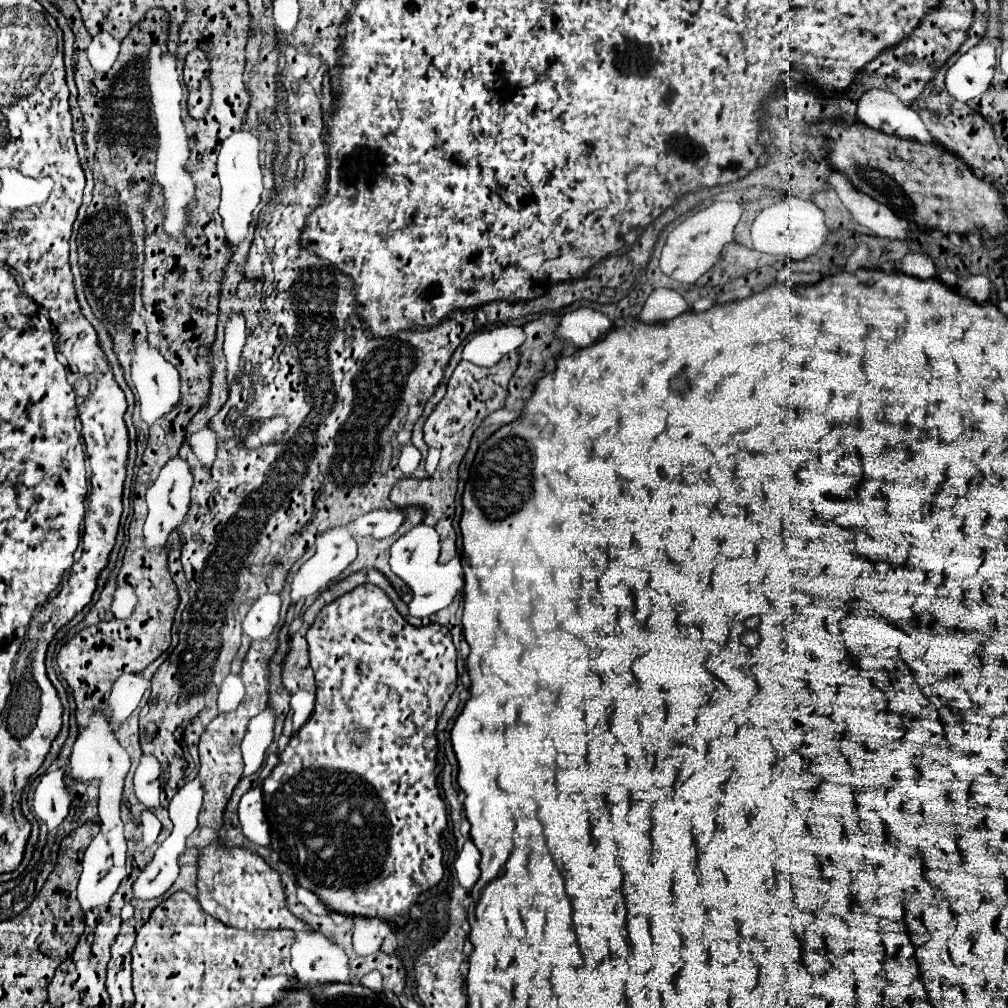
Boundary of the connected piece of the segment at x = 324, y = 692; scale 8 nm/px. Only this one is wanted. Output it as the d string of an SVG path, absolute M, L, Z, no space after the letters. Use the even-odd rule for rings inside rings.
M362 584L354 588L352 592L340 596L332 604L328 604L312 624L312 628L306 634L308 646L310 646L310 664L316 676L316 708L310 716L310 720L290 738L288 748L280 754L280 762L272 770L272 774L264 780L264 804L266 804L266 818L270 822L270 848L278 854L278 858L294 872L296 882L302 888L312 890L326 906L330 906L336 912L342 914L354 914L354 916L370 916L370 918L382 918L388 922L398 922L402 912L408 912L410 906L416 902L416 898L424 892L436 886L442 876L442 848L440 848L440 834L448 824L446 818L446 804L440 800L438 786L436 786L436 750L428 750L424 746L424 740L428 736L434 736L438 716L442 714L448 698L456 690L458 684L458 672L456 672L456 646L452 642L452 636L448 628L440 624L430 626L412 626L408 624L398 610L394 608L392 600L386 596L384 590L380 590L374 584ZM354 728L362 728L368 738L366 742L356 748L348 740L348 732Z

